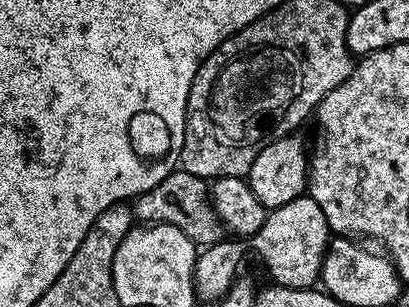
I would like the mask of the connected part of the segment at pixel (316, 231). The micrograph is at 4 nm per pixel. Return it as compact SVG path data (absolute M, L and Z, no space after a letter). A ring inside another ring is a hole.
M302 195L268 212L265 224L252 236L251 247L260 255L276 286L310 290L322 276L324 255L330 240L331 230L325 213L310 195Z

